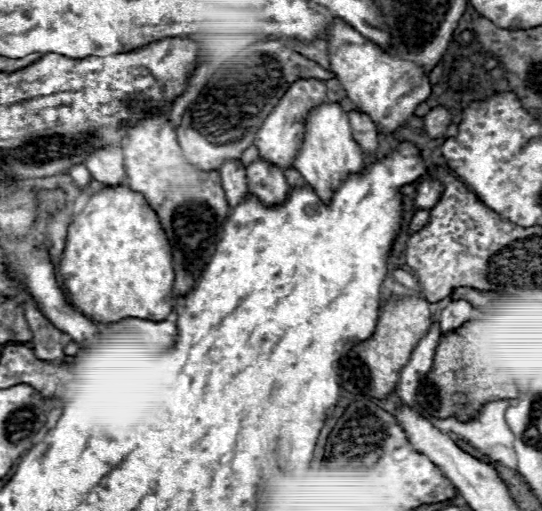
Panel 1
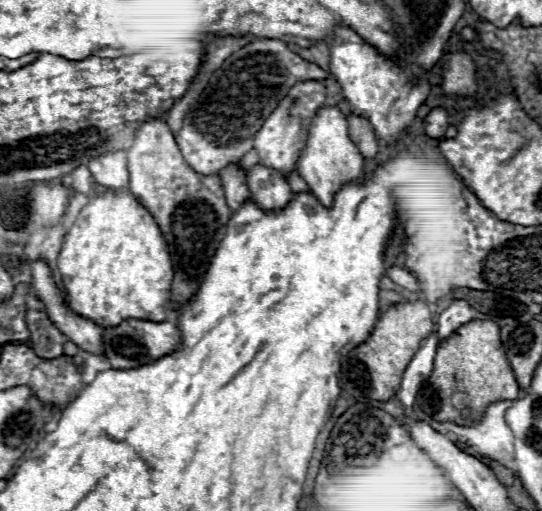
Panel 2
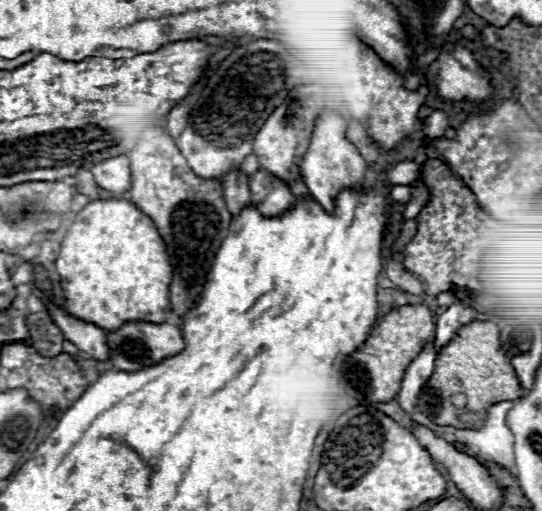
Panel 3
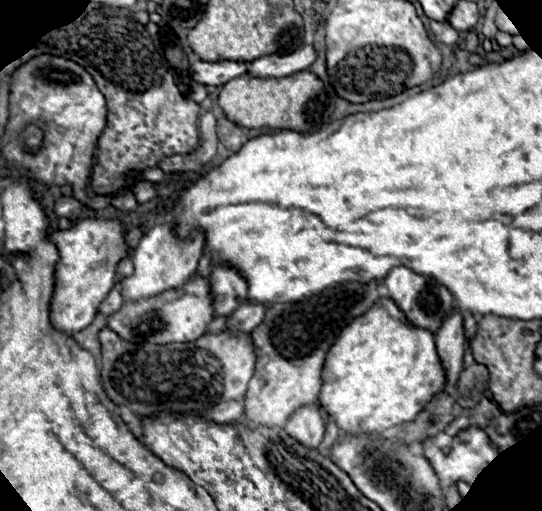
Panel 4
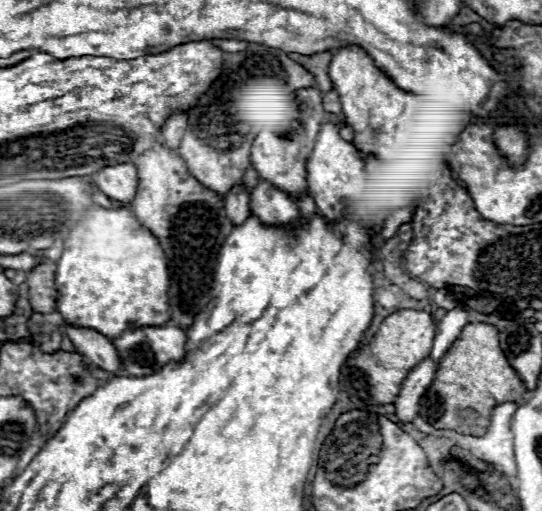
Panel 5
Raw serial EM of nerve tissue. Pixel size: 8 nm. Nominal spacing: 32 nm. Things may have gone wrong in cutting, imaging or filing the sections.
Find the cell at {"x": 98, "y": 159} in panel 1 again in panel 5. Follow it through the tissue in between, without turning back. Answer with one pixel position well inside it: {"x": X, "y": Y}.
{"x": 120, "y": 182}

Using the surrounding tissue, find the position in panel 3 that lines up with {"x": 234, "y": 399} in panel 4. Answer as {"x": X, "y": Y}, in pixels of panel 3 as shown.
{"x": 181, "y": 138}

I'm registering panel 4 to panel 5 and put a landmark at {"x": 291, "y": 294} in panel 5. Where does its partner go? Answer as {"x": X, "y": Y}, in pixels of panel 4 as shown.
{"x": 289, "y": 216}

